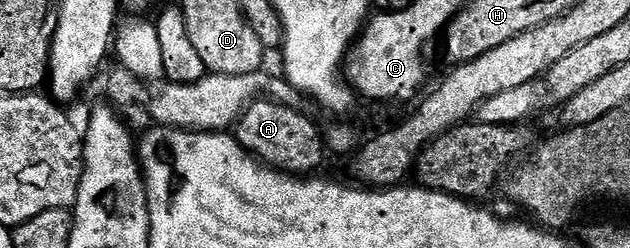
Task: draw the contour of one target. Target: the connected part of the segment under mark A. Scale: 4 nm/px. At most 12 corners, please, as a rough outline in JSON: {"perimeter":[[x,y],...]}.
{"perimeter":[[260,98],[233,135],[267,167],[311,174],[325,136],[305,113]]}

